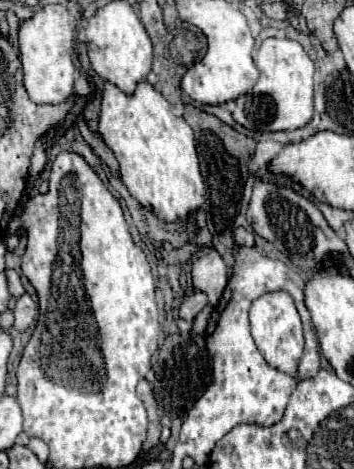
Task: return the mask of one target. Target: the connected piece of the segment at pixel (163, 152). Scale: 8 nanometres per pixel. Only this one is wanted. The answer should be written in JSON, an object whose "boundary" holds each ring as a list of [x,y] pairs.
{"boundary":[[[142,80],[132,94],[124,94],[118,86],[106,82],[98,134],[116,156],[124,186],[156,218],[174,222],[204,204],[204,180],[200,176],[194,132],[184,118],[174,116],[172,106],[150,82]]]}

